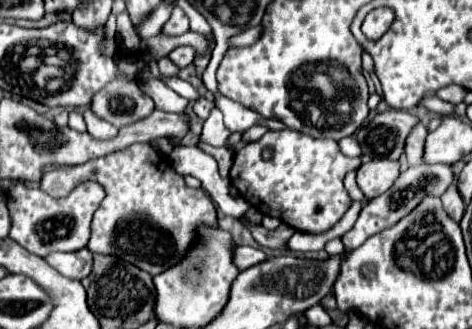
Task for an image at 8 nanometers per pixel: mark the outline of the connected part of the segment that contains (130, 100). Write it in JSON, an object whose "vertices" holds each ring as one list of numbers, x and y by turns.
{"vertices":[[112,80,92,98,92,112,116,128,130,126,154,110,154,102,134,82]]}

